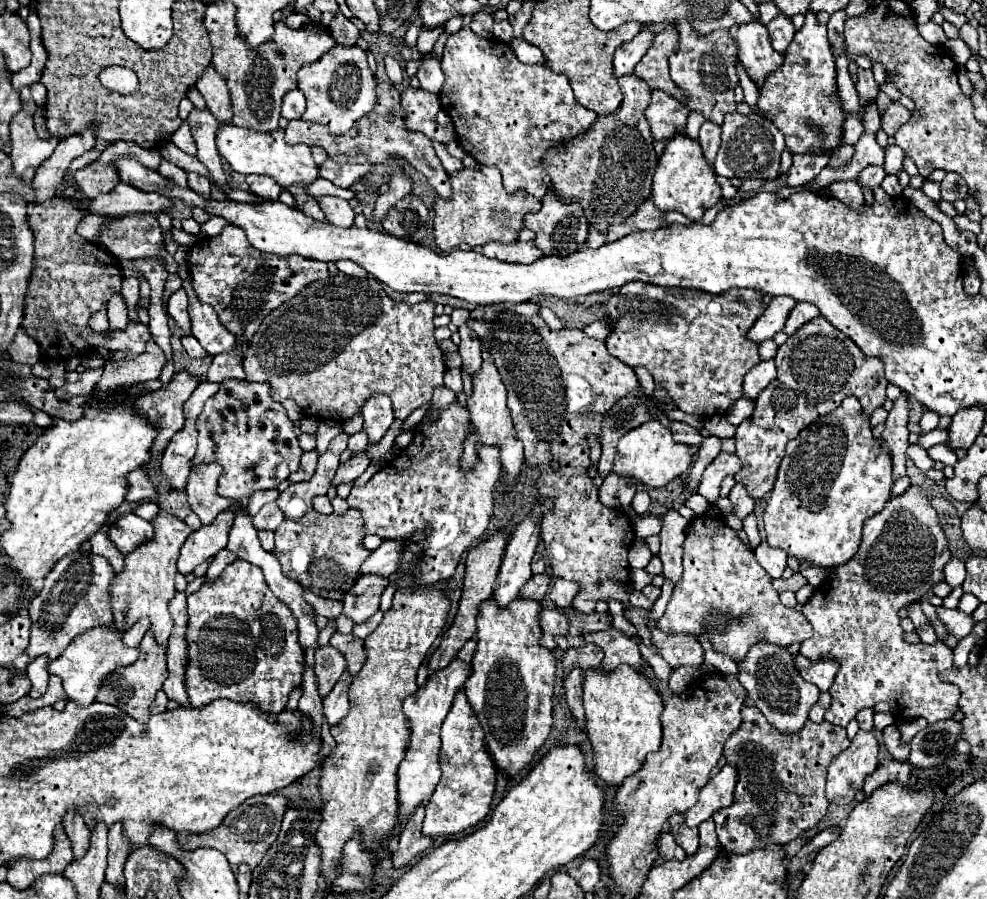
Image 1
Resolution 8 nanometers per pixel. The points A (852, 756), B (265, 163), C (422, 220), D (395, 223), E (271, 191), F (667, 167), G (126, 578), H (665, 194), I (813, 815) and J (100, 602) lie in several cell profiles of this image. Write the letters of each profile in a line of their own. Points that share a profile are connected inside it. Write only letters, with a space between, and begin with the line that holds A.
A
B
C D
E
F H
G
I
J

